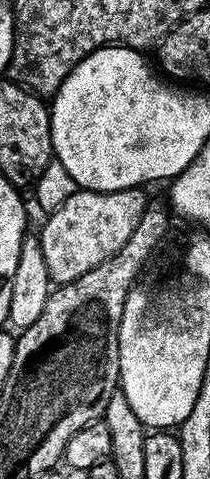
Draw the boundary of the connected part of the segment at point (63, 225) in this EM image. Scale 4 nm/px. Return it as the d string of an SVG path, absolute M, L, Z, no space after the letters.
M129 187L123 191L88 191L76 189L64 205L60 205L55 211L49 212L45 216L46 224L38 235L40 249L44 253L44 265L48 267L48 273L55 284L61 285L76 281L76 277L84 277L100 261L108 261L108 257L115 255L124 244L132 237L132 229L140 221L142 214L146 212L148 200L146 200L145 190L142 187Z

